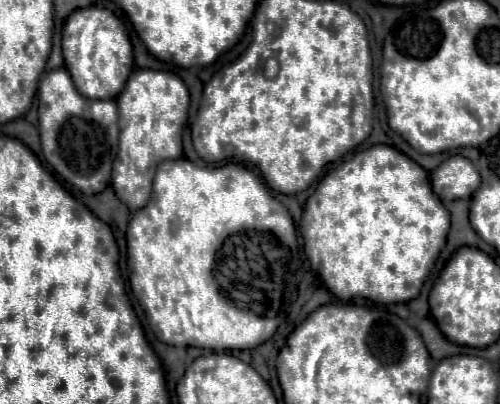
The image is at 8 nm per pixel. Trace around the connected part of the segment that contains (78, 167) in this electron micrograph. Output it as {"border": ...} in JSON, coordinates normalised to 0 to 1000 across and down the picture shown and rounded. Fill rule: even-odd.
{"border":[[[130,168],[94,178],[78,203],[78,342],[94,406],[166,480],[210,470],[222,441],[222,406],[234,376],[234,257],[230,248],[174,248],[154,228]],[[174,267],[194,267],[174,287]]]}

